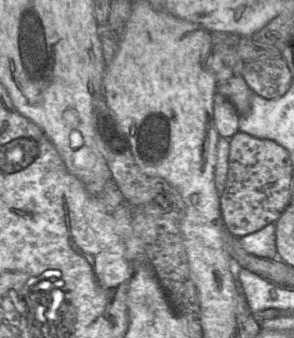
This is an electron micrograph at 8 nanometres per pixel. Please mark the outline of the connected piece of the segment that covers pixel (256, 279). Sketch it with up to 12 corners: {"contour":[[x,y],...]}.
{"contour":[[242,267],[235,280],[253,314],[278,306],[278,285]]}

